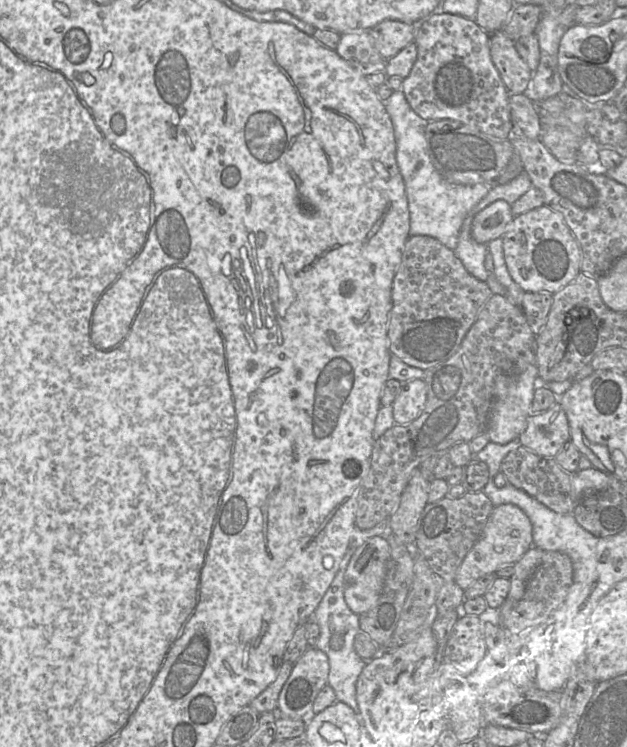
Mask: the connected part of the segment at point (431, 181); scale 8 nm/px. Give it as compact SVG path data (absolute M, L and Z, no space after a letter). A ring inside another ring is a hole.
M402 90L393 91L383 105L394 131L396 159L406 191L409 236L430 236L454 250L465 218L487 195L492 183L463 185L445 180L434 167L428 153L426 139L428 121L410 107Z

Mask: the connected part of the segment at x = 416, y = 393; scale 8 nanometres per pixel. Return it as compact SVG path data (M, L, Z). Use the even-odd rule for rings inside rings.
M421 379L400 382L400 391L392 409L395 425L407 425L423 412L427 399L427 385Z

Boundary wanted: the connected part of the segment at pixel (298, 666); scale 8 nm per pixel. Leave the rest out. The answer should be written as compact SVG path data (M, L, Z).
M309 648L296 662L287 679L290 684L286 693L287 718L283 720L301 722L305 731L318 731L321 728L323 710L335 698L335 690L329 684L330 667L326 654L317 648Z

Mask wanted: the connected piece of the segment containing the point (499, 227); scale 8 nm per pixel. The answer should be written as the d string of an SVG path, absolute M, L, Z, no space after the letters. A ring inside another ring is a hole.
M498 200L478 212L473 219L471 234L481 244L501 238L514 215L511 205L505 200Z

